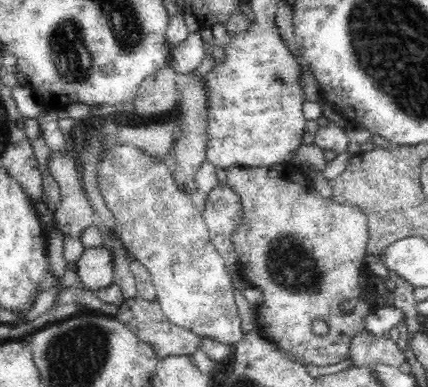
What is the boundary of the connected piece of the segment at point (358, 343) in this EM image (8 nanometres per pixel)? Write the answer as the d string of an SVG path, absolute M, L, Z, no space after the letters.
M367 330L363 334L359 334L359 338L355 338L355 342L351 342L349 358L353 360L351 370L369 368L369 366L373 366L373 362L383 362L385 366L401 368L403 362L407 362L405 360L407 356L399 350L399 346L391 338L389 340L375 338Z

